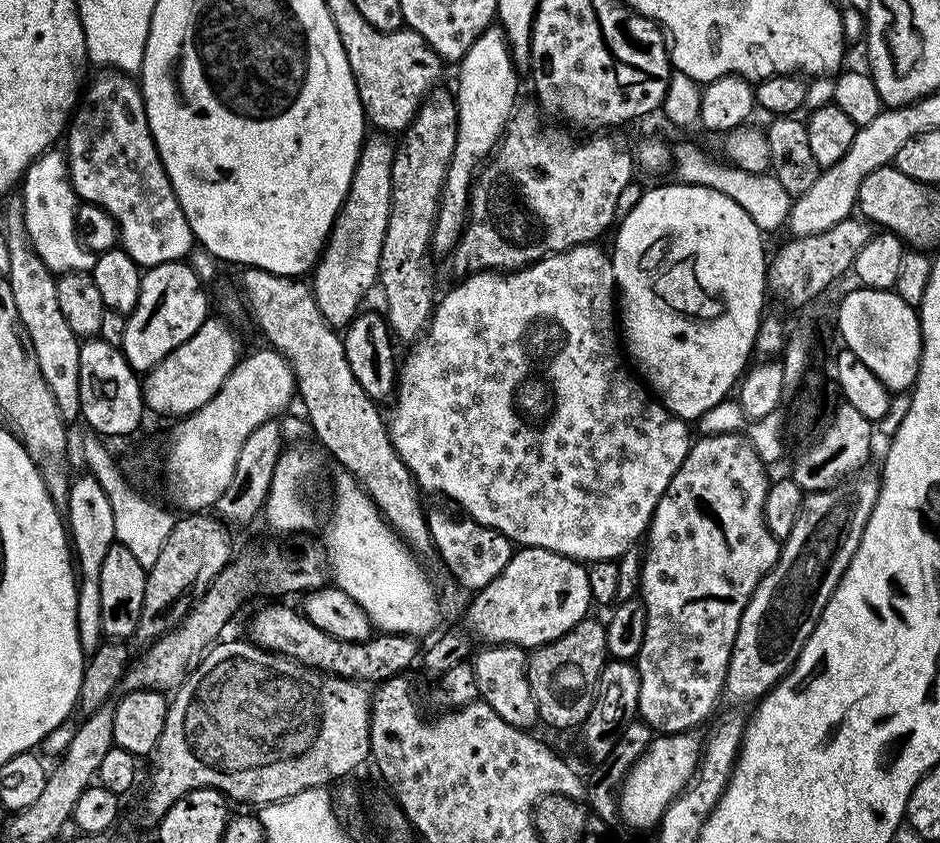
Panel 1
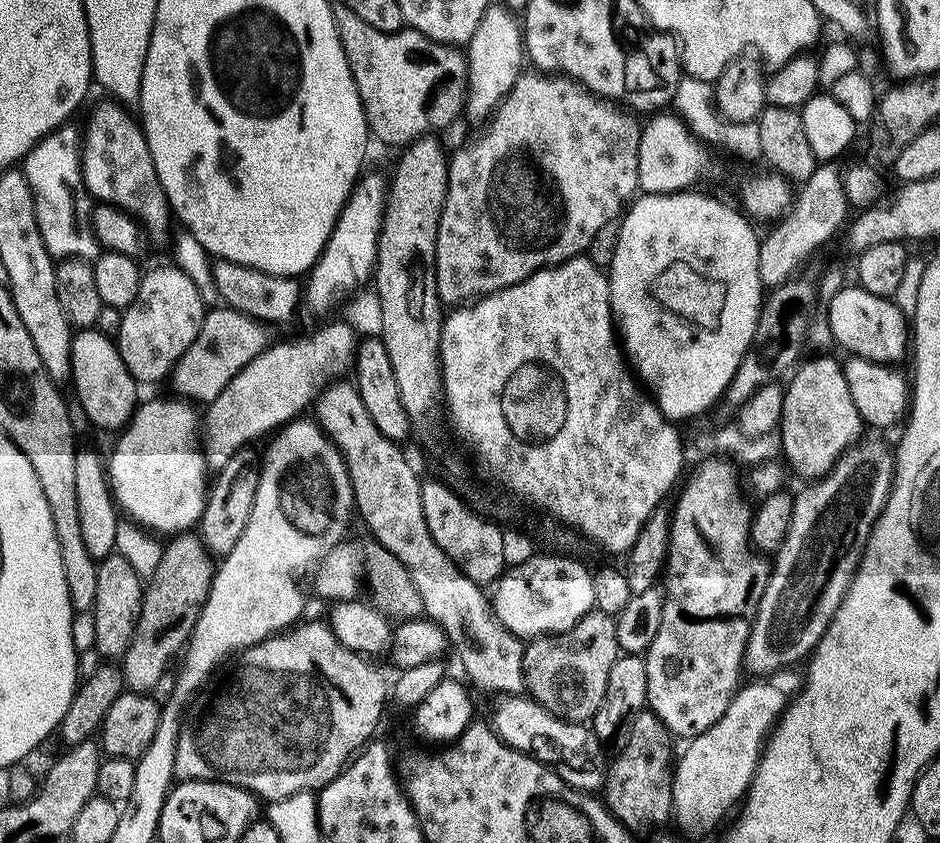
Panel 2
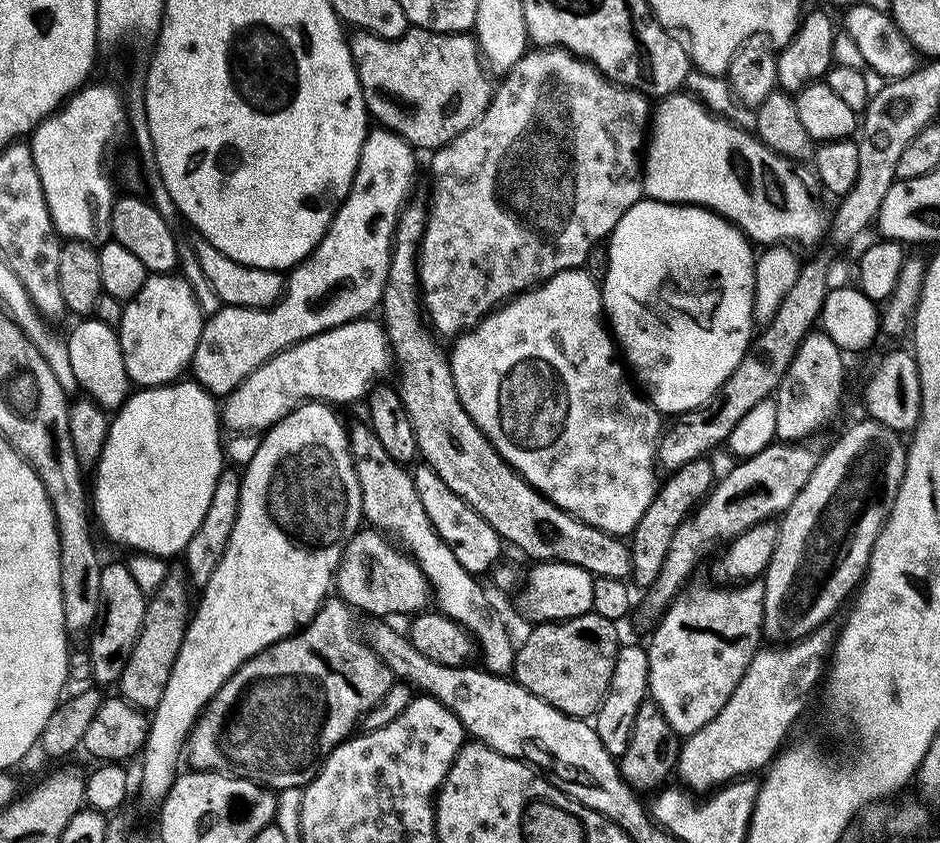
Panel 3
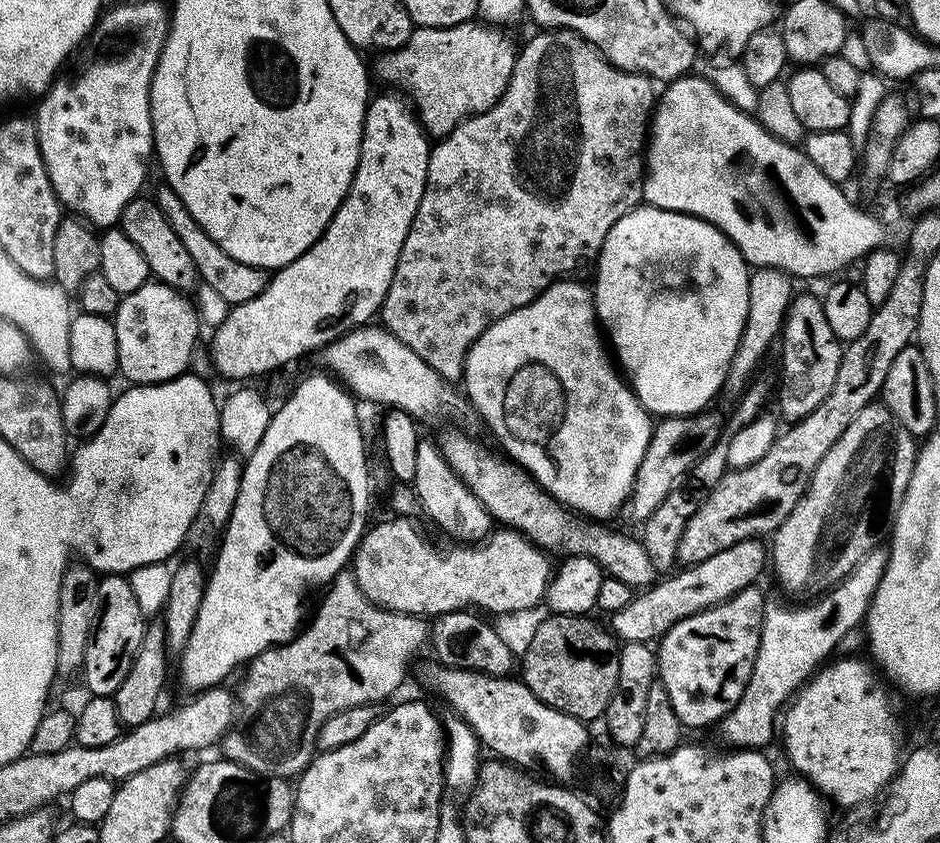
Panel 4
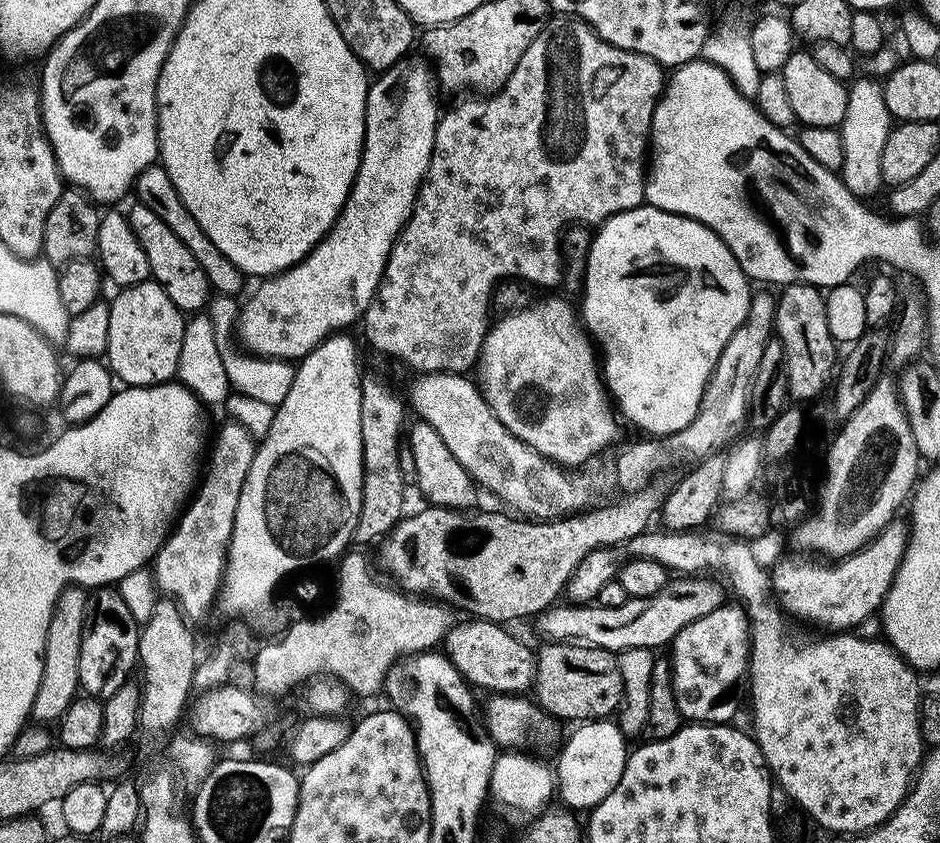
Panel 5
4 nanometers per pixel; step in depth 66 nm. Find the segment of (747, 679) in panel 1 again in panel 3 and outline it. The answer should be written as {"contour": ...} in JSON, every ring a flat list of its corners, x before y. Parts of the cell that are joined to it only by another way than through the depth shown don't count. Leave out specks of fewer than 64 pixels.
{"contour":[[871,418,852,425,826,452,823,451,814,466,814,474,810,474,798,498,794,498,792,505,782,513,776,549,762,577,763,635,772,639,769,641,791,642,810,635,816,628,829,623,833,619,831,616,839,610,840,603,844,599,847,601,859,589,864,573,868,571,872,547,892,513,906,470,907,447,901,440,899,433]]}

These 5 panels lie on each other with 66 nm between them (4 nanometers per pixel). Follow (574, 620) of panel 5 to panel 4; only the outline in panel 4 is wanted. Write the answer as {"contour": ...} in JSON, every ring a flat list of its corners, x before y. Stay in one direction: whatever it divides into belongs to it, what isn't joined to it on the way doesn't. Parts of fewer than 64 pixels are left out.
{"contour":[[759,539,743,540,702,562,684,566,663,578,657,579,651,586,633,595,630,606,611,613,611,631,624,642,659,641,682,618,690,618,731,596,737,596,743,588,751,588,757,583,760,571,766,568,766,548]]}

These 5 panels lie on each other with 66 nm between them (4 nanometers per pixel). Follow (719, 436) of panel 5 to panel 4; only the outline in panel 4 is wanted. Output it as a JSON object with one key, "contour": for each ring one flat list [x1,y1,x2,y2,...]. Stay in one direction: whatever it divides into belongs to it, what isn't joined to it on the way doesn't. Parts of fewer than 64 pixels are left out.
{"contour":[[757,268,748,277,748,317,742,330,742,338,738,342,738,350,734,350,732,361,728,364,727,387,743,389,753,379,752,371,760,364,760,359,768,352,772,343,777,343,784,327,784,319,788,307,794,297,793,277,787,272,779,272,776,268]]}

